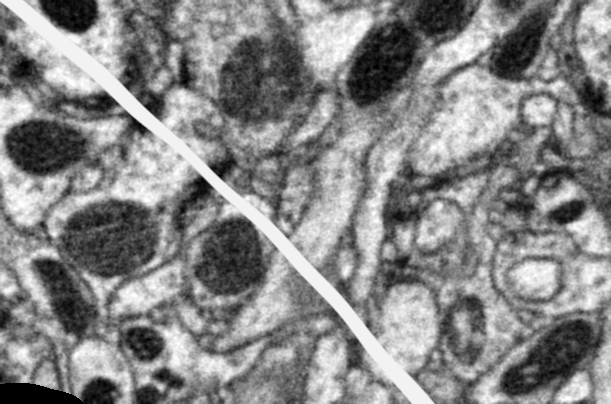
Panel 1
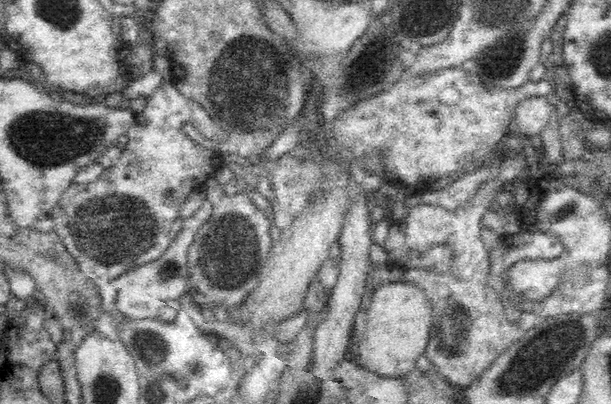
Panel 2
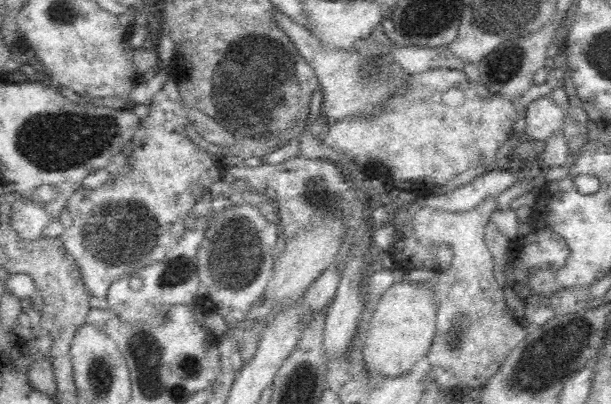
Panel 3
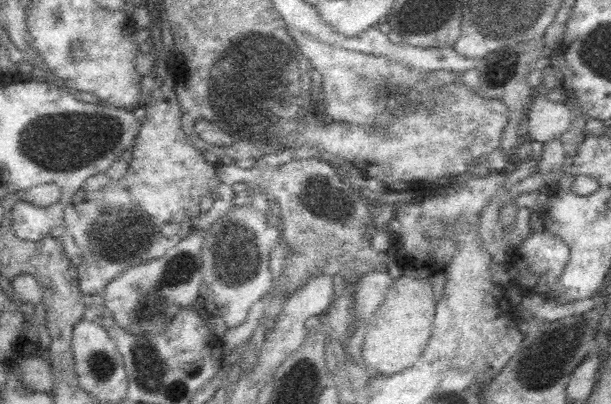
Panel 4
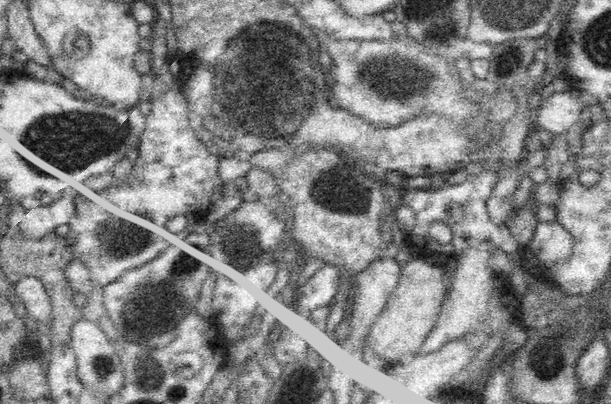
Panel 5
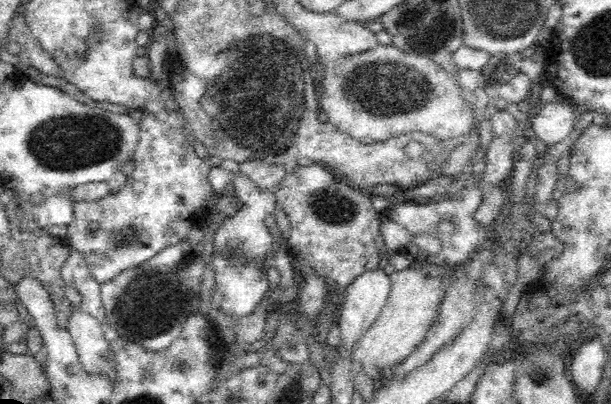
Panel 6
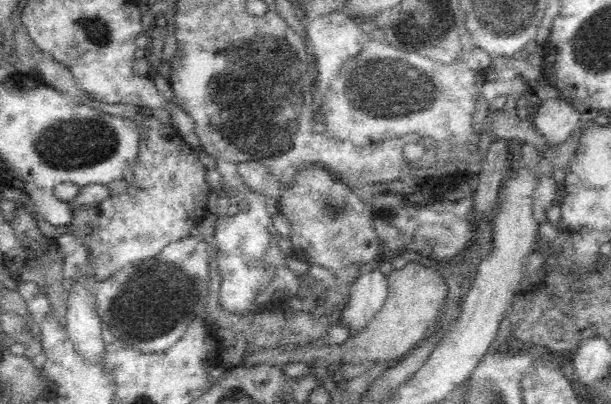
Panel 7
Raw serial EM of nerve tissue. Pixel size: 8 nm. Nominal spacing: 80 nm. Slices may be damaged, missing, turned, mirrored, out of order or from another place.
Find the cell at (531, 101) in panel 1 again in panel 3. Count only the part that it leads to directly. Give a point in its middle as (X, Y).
(544, 117)

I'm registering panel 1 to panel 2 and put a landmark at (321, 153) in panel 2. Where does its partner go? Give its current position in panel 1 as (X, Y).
(333, 148)

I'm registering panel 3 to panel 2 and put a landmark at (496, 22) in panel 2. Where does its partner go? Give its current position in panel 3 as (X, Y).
(502, 24)

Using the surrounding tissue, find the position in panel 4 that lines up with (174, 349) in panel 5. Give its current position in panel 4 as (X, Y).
(173, 347)

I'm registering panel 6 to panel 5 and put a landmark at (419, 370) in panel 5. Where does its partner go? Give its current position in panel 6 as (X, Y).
(411, 381)

